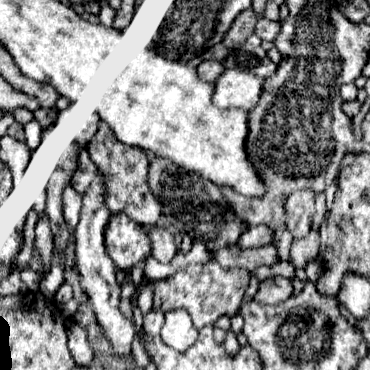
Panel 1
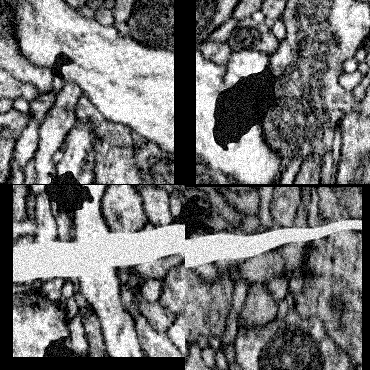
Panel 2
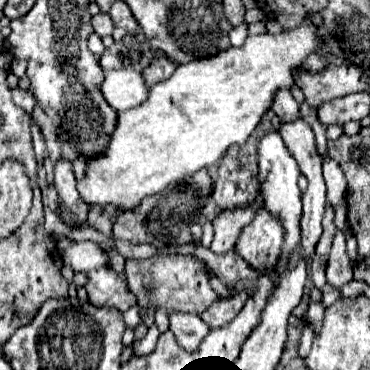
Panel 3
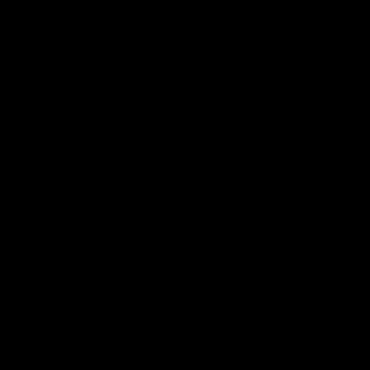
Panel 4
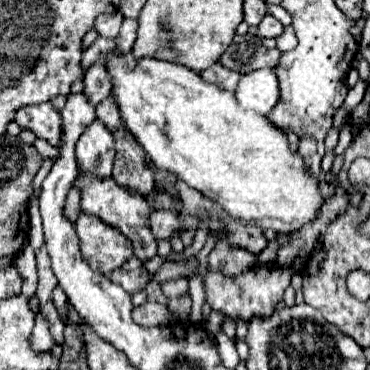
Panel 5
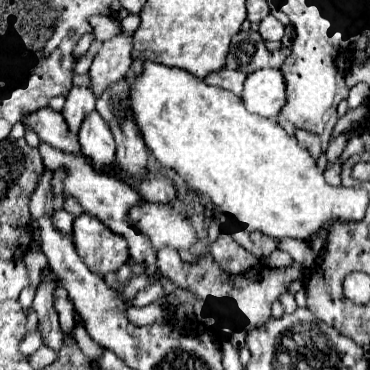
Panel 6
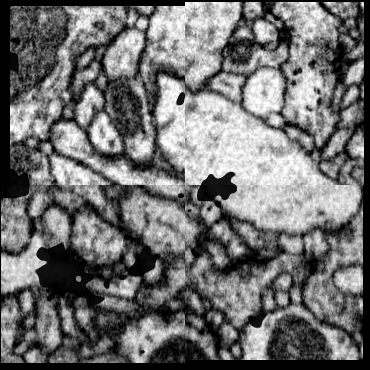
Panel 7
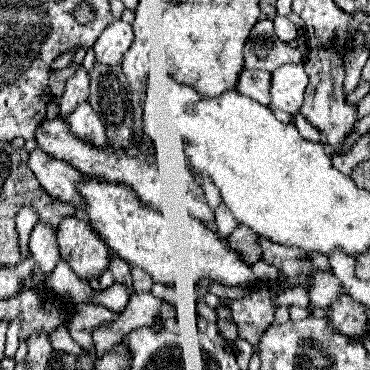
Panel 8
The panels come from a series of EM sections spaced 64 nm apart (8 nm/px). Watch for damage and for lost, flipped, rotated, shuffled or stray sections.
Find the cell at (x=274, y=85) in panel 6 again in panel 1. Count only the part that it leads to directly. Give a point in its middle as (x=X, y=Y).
(x=235, y=89)

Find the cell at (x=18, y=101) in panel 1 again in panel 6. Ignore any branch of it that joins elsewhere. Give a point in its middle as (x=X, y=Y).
(x=51, y=127)

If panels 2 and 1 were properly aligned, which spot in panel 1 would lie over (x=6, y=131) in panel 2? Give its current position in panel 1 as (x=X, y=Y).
(x=9, y=147)

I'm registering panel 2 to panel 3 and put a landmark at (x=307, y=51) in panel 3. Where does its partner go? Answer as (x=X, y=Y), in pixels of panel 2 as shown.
(x=50, y=35)

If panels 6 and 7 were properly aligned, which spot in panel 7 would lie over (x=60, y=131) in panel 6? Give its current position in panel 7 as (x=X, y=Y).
(x=69, y=137)

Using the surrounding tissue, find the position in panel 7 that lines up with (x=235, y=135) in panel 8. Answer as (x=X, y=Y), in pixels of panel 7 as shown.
(x=211, y=139)

